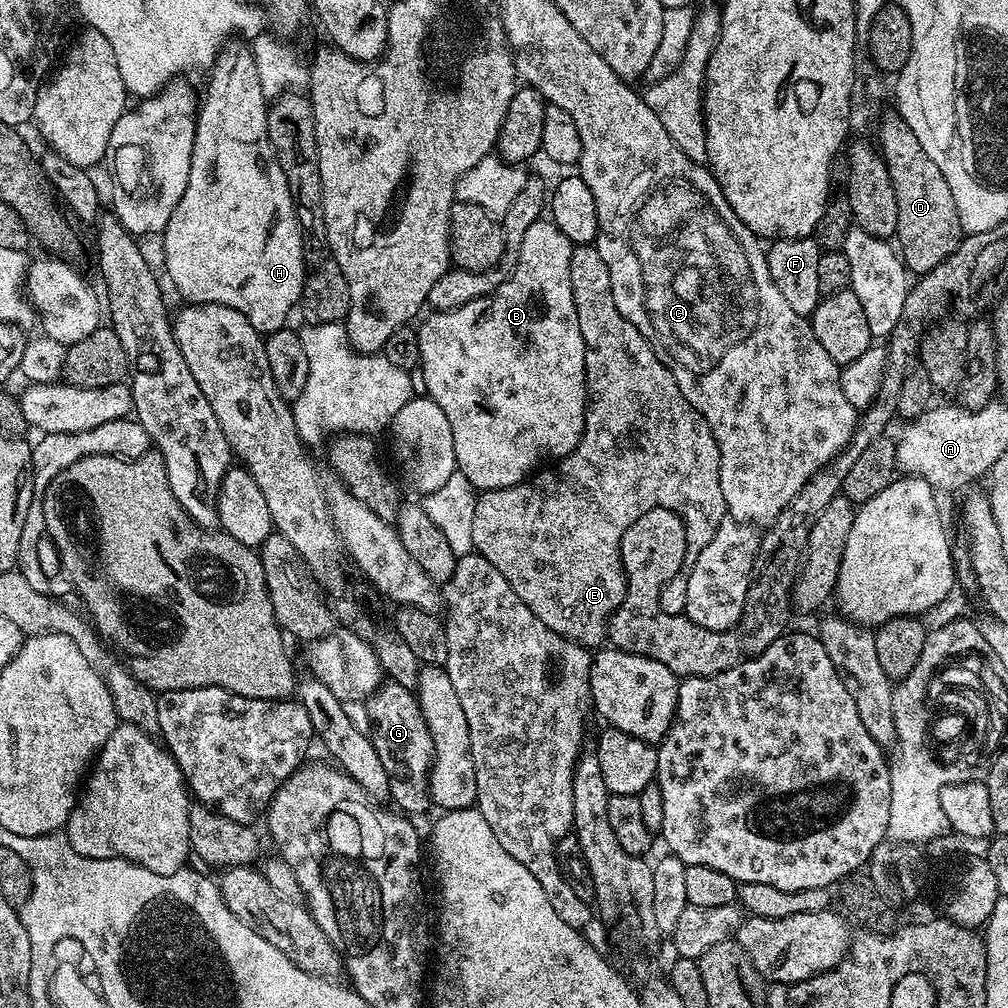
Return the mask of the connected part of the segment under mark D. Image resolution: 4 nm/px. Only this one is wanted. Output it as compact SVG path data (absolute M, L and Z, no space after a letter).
M899 114L891 115L880 120L878 151L886 162L886 170L894 186L894 198L898 198L898 226L894 240L909 273L923 274L950 258L959 246L962 229L958 206L954 206L954 194L950 194L950 186L942 170L938 170L930 154L922 150L922 142L914 138L914 130L906 126Z

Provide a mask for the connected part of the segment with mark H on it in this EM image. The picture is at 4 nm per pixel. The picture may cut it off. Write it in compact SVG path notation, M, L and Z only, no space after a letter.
M229 39L217 51L210 65L208 93L205 96L203 93L196 119L190 178L162 233L165 266L189 305L224 304L240 311L261 334L267 334L285 327L292 307L301 303L306 275L306 237L286 174L282 174L282 166L268 137L270 102L262 94L254 54L247 43L239 44L235 39Z

